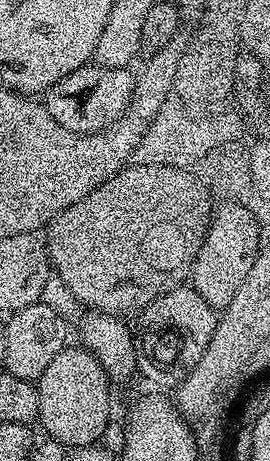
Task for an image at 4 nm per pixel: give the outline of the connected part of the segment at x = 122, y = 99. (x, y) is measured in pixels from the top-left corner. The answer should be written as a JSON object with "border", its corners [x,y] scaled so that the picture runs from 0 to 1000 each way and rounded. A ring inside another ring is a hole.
{"border":[[[356,139],[296,143],[163,197],[159,219],[174,243],[189,243],[189,252],[233,269],[233,278],[263,278],[263,286],[348,291],[356,282],[381,282],[444,254],[493,210],[500,169],[478,156],[463,148],[396,148]]]}

